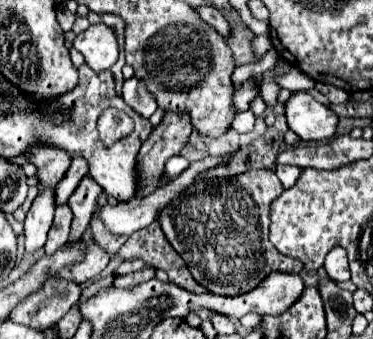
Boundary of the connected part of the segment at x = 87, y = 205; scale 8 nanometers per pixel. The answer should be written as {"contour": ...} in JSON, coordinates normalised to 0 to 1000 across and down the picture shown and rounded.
{"contour":[[[233,513],[206,560],[190,572],[185,584],[185,608],[196,619],[196,661],[190,661],[190,678],[196,684],[228,684],[239,655],[244,655],[244,631],[249,631],[249,614],[260,614],[260,590],[265,578],[276,572],[276,555]]]}

